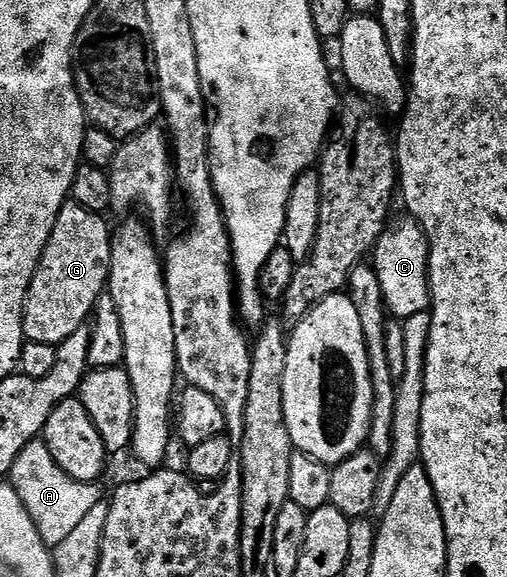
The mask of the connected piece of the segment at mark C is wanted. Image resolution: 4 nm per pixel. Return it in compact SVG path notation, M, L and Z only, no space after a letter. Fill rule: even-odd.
M405 218L402 224L395 224L377 239L371 253L371 266L377 272L388 315L404 322L412 315L428 312L431 308L429 240L421 225L412 218Z

